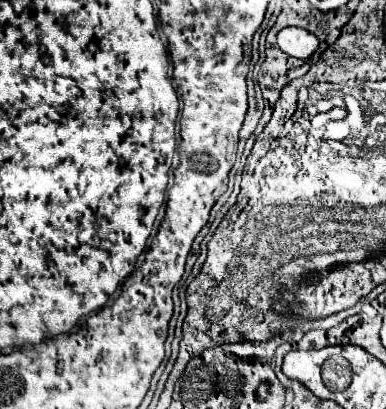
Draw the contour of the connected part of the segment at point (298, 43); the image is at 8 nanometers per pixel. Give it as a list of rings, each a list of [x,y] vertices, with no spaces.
[[[289,26],[278,33],[278,45],[292,57],[308,59],[318,49],[318,39],[303,28]]]

